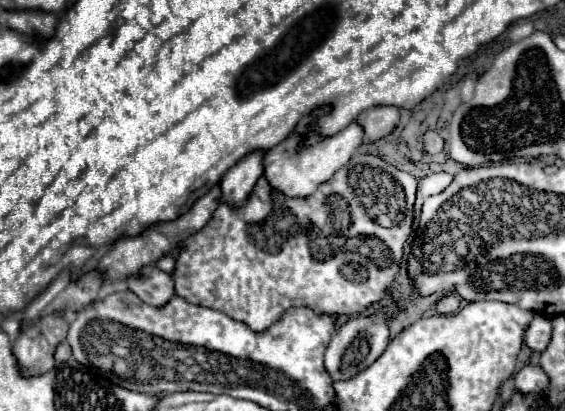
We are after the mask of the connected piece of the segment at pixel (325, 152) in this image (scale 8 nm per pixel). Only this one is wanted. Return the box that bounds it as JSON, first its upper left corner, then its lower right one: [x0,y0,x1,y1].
[262,122,364,198]

